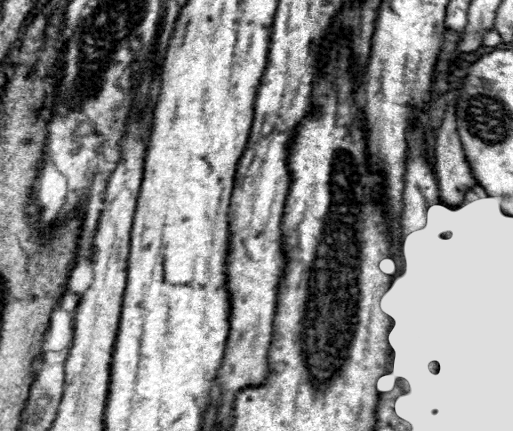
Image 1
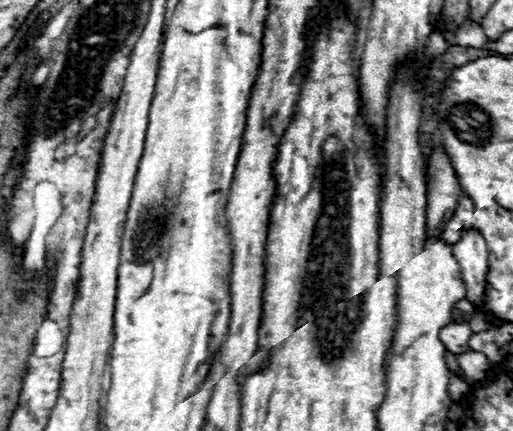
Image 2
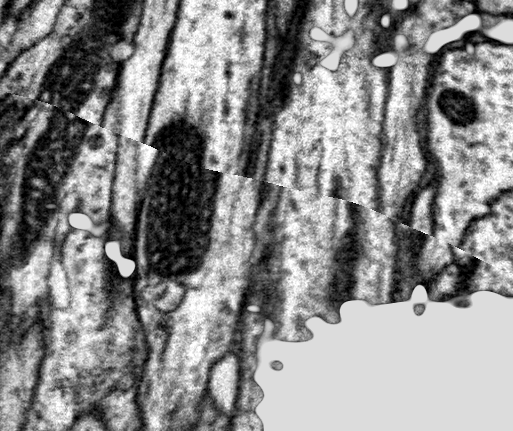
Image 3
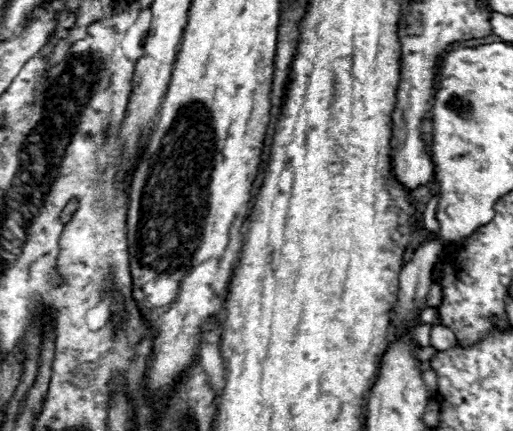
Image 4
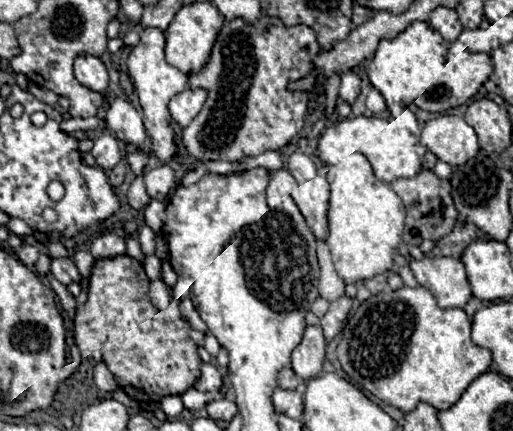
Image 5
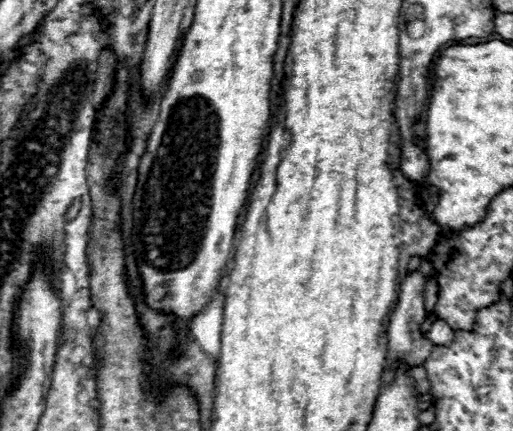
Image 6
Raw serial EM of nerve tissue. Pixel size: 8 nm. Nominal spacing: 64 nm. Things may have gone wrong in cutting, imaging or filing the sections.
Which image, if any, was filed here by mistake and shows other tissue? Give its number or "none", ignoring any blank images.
5

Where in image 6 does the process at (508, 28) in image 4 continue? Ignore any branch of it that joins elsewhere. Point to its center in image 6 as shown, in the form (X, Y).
(511, 27)

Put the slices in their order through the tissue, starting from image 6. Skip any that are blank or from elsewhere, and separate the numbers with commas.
6, 4, 3, 2, 1

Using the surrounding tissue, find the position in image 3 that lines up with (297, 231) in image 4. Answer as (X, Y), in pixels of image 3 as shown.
(306, 234)

